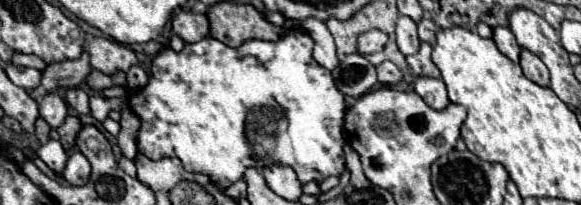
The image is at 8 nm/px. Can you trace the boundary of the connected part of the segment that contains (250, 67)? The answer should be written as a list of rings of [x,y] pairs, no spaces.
[[[292,29],[288,31],[286,35],[282,35],[282,39],[278,41],[262,41],[262,39],[250,39],[250,41],[244,41],[240,47],[228,47],[220,41],[216,41],[214,37],[204,37],[202,41],[198,43],[184,43],[184,49],[182,51],[174,51],[174,49],[164,49],[160,51],[154,59],[152,59],[152,69],[150,69],[150,81],[144,89],[136,91],[130,99],[128,99],[128,105],[130,109],[136,113],[136,117],[140,119],[140,129],[136,133],[136,143],[138,143],[138,151],[144,153],[146,157],[150,159],[160,159],[160,157],[178,157],[184,165],[186,171],[200,171],[200,173],[206,173],[210,175],[222,189],[230,187],[232,183],[236,183],[238,179],[244,177],[244,171],[248,167],[256,167],[256,169],[262,169],[262,167],[268,167],[268,165],[274,165],[278,163],[276,159],[276,139],[280,133],[284,131],[278,131],[278,121],[280,123],[288,123],[286,127],[286,133],[288,133],[288,153],[290,155],[290,167],[294,167],[294,171],[298,173],[298,179],[302,183],[308,183],[310,179],[316,179],[316,181],[322,181],[330,175],[340,175],[342,169],[344,169],[344,115],[346,115],[346,105],[344,105],[344,95],[334,87],[334,81],[332,81],[332,75],[328,69],[324,69],[322,65],[318,65],[314,59],[312,59],[312,47],[314,47],[314,41],[310,39],[310,35],[302,29]]]

